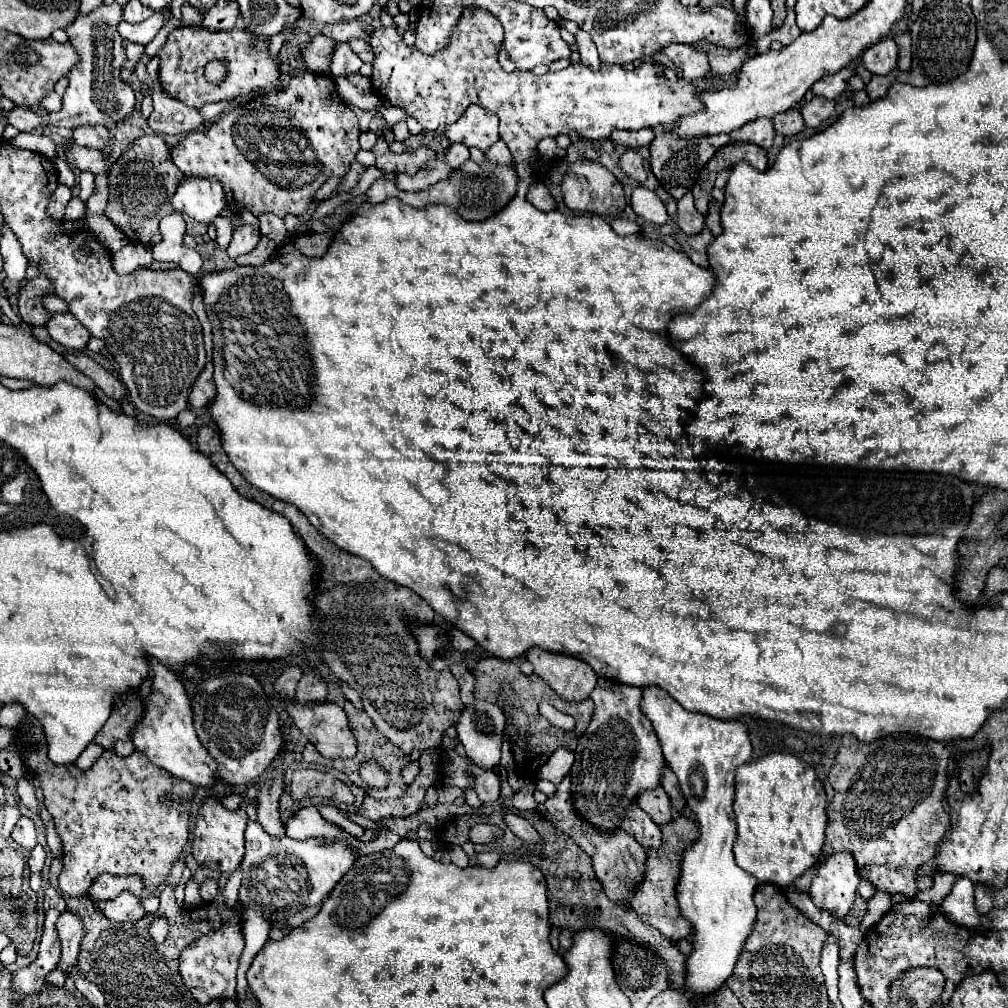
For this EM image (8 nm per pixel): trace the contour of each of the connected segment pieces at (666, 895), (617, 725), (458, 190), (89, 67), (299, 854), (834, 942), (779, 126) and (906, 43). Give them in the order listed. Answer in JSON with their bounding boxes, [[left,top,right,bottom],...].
[[629,816,697,940],[571,678,665,832],[367,160,519,222],[45,2,135,128],[237,820,355,1002],[821,934,839,1006],[773,108,805,138],[893,32,911,70]]

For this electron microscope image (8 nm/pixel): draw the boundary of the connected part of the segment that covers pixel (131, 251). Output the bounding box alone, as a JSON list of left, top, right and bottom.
[113,244,153,274]

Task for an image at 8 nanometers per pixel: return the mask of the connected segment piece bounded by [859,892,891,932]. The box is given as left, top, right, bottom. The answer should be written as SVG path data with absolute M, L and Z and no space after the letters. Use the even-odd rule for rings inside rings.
M875 892L875 896L867 900L867 912L865 912L863 920L859 922L859 930L865 932L871 926L875 926L879 916L883 916L883 912L887 912L887 908L891 908L891 896L885 892Z

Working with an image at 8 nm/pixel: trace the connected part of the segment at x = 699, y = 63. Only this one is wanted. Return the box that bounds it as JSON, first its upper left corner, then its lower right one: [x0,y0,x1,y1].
[663,44,709,80]

